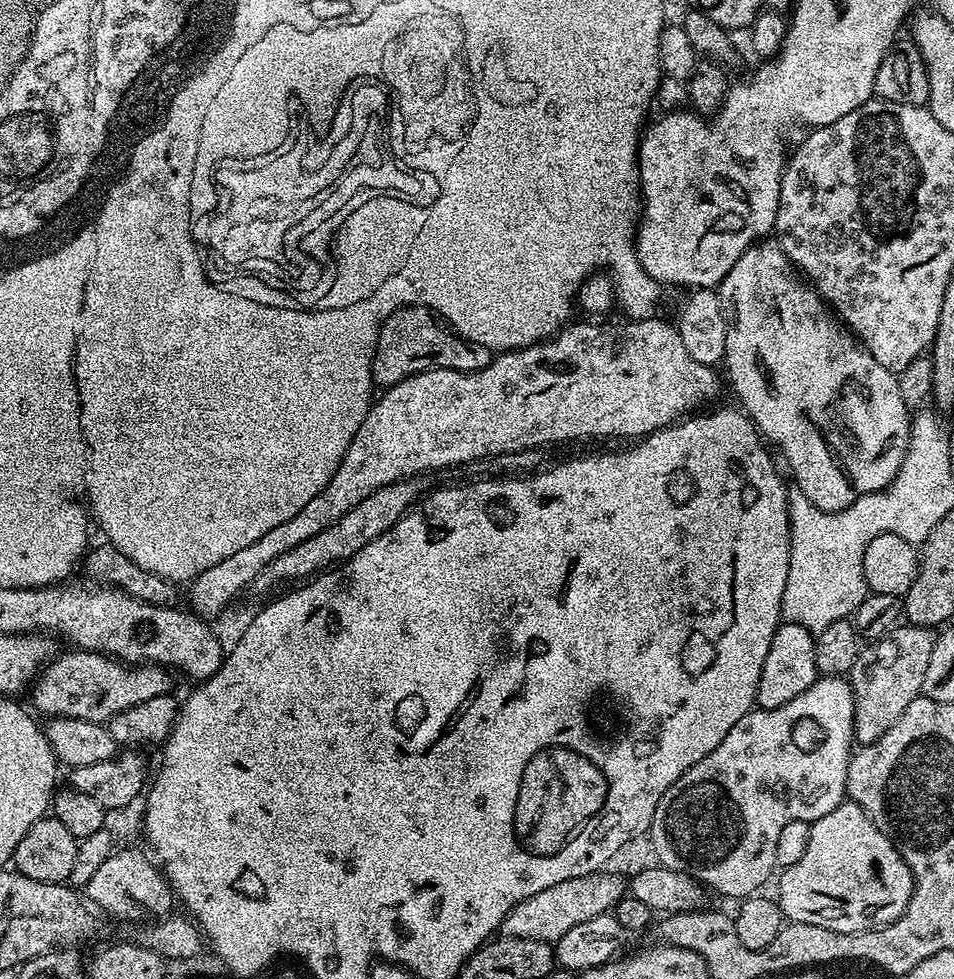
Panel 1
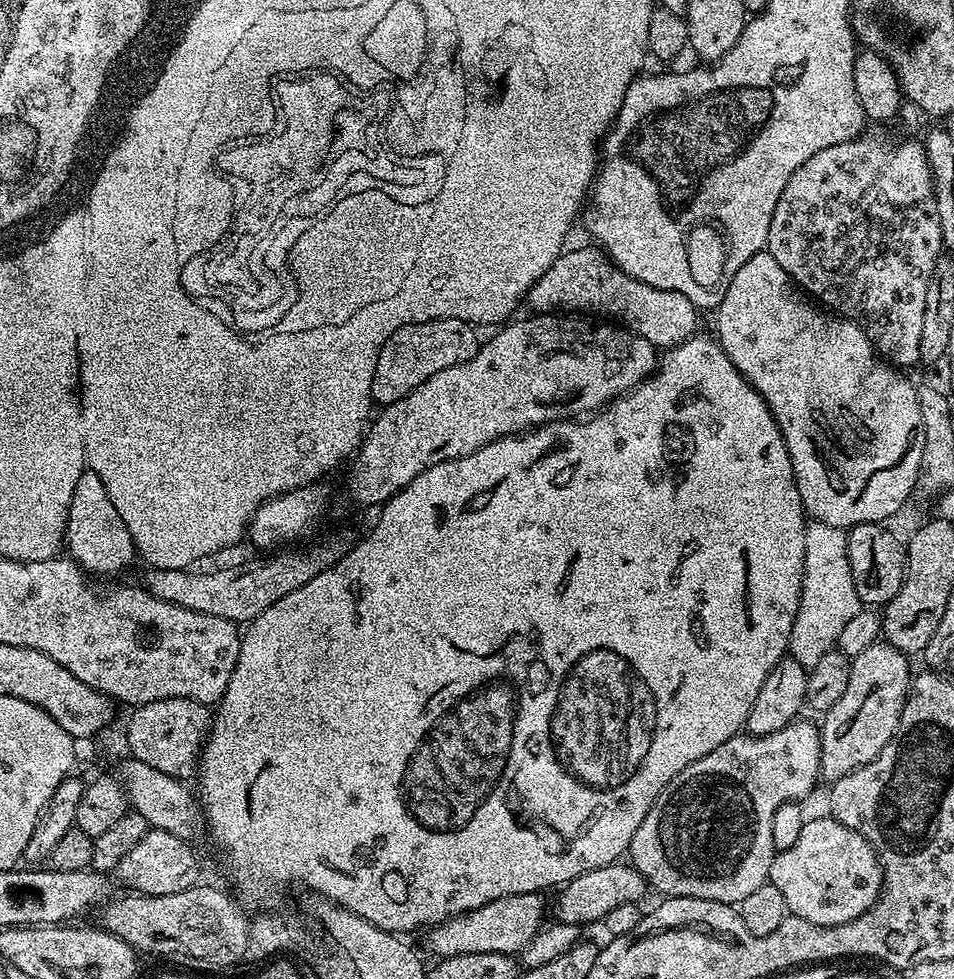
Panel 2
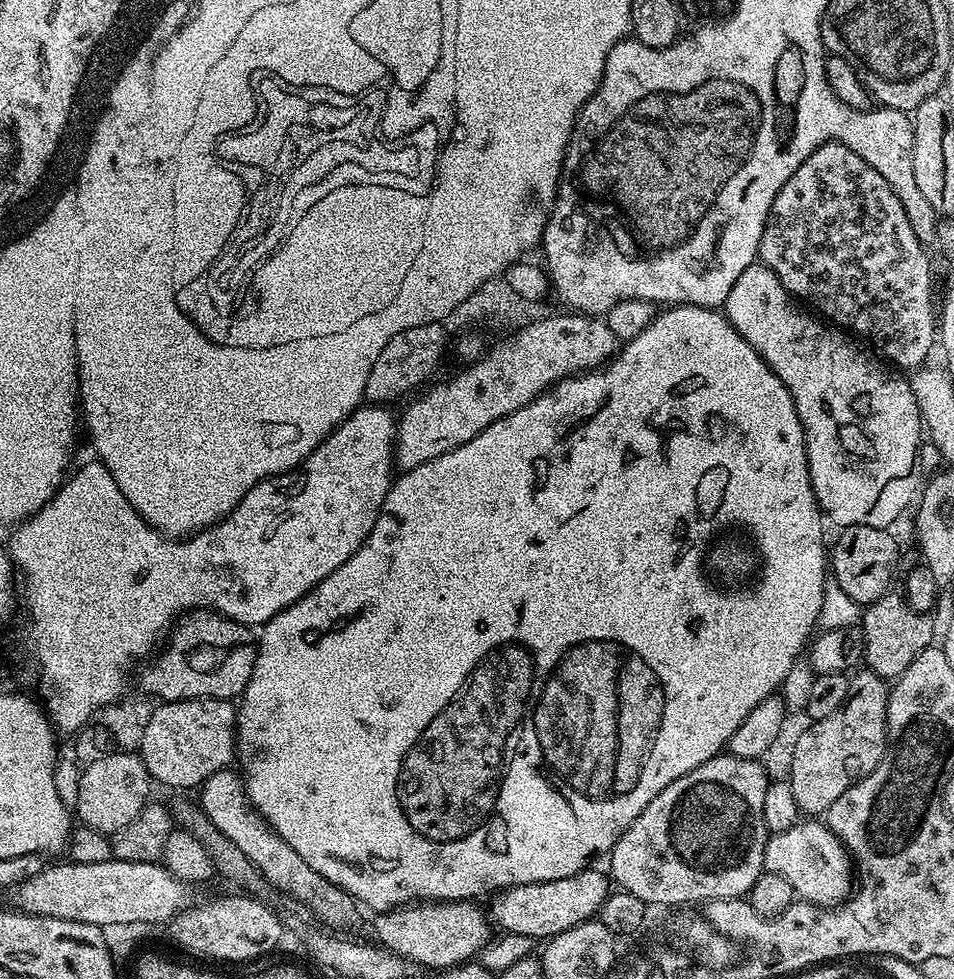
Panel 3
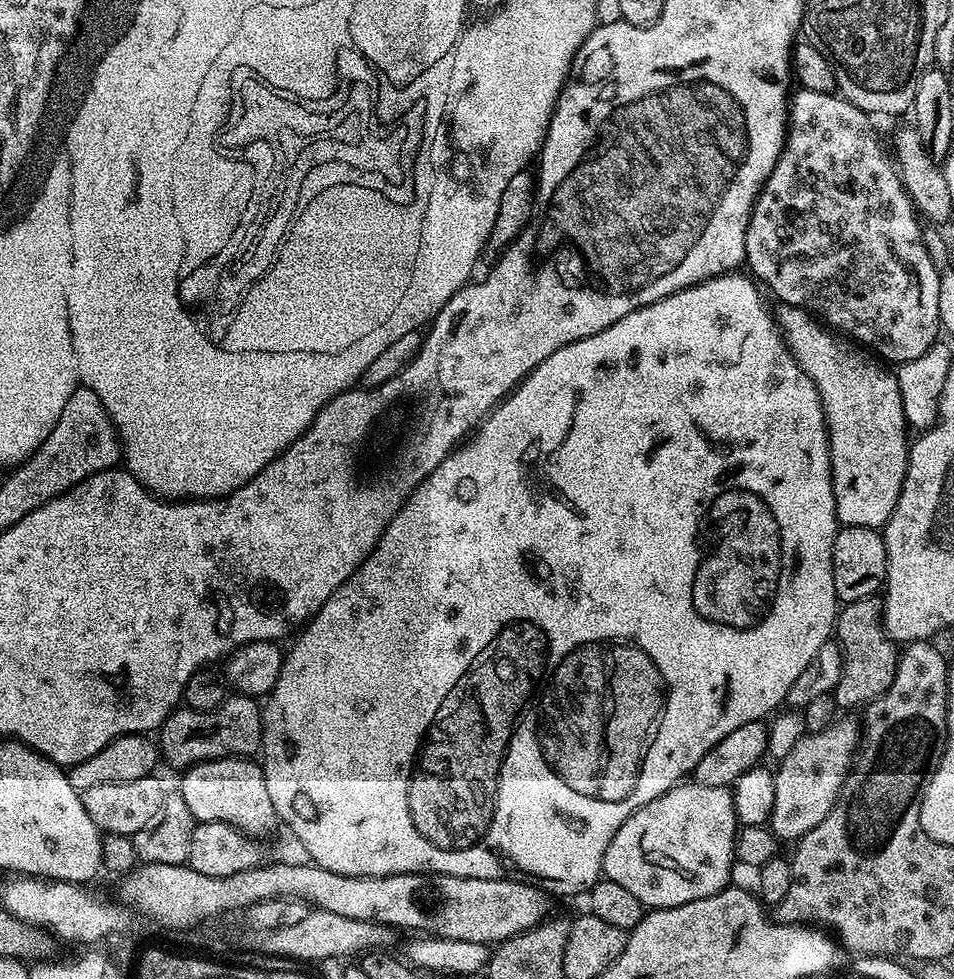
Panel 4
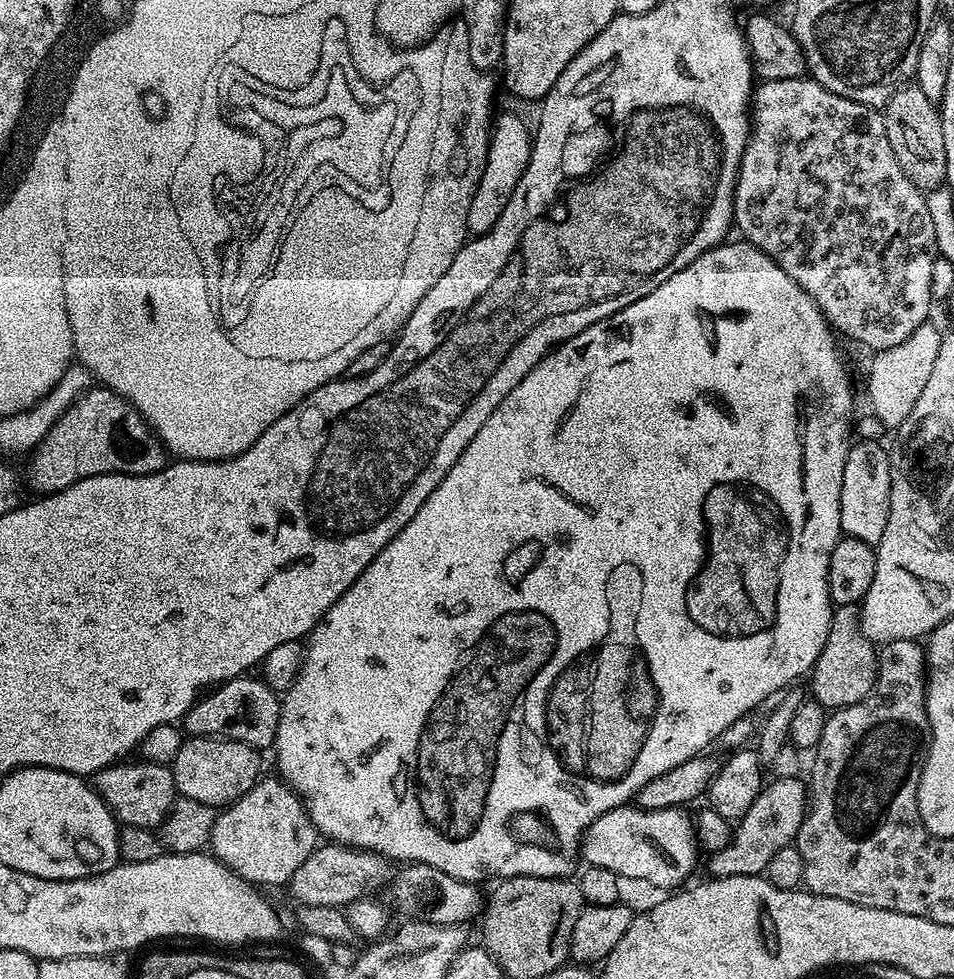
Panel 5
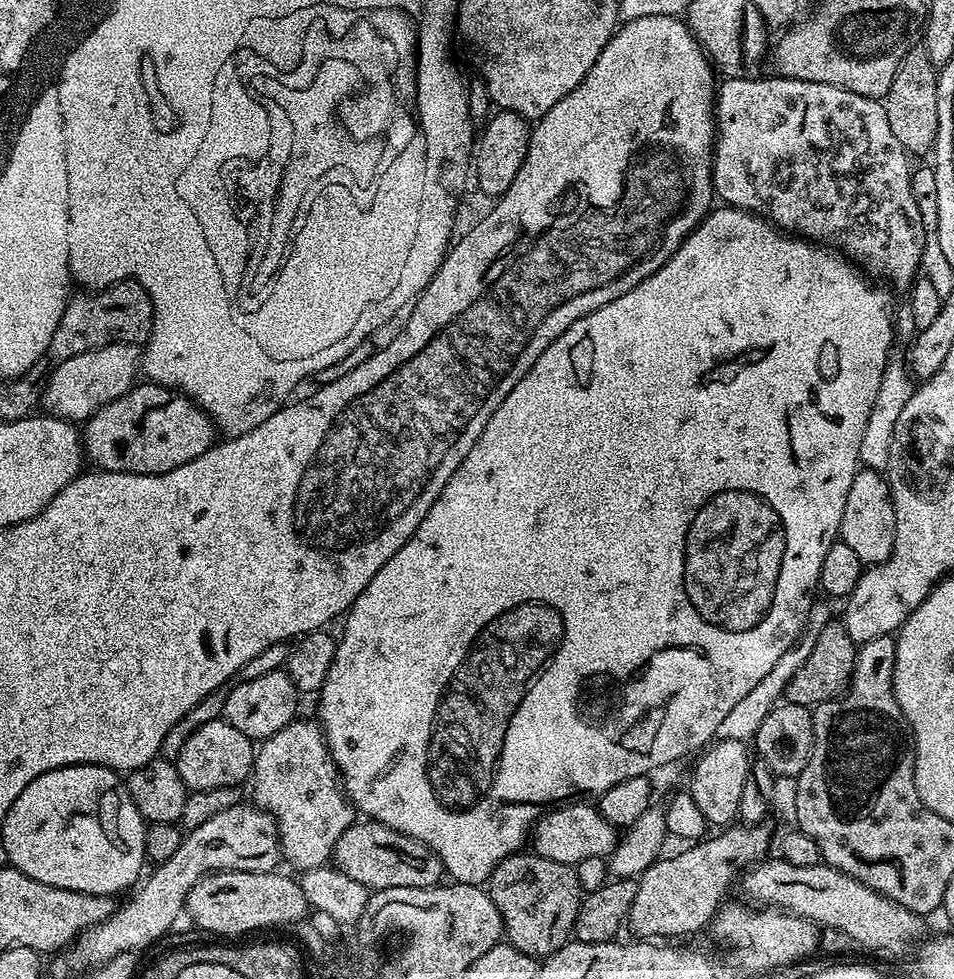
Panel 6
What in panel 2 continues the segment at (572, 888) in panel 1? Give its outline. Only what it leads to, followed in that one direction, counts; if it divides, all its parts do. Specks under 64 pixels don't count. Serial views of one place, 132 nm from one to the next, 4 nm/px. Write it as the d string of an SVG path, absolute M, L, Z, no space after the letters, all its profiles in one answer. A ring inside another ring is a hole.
M523 892L442 920L427 929L428 948L436 958L458 954L520 954L545 923L544 898L539 892Z

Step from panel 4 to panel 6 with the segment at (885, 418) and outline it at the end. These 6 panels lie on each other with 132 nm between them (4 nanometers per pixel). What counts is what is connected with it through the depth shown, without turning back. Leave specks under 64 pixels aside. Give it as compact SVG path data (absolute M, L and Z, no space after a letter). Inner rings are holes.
M872 470L857 471L854 482L850 486L850 494L846 494L846 510L842 514L839 539L864 565L884 564L892 559L894 546L894 510L892 494L888 490L888 481L883 475Z

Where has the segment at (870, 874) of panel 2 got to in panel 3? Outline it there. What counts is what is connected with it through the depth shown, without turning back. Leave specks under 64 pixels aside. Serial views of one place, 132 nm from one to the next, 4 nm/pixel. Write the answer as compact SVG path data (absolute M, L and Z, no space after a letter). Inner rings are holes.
M812 818L797 822L790 830L769 835L764 851L764 871L786 878L801 901L819 904L822 908L843 904L854 891L854 861L848 849L828 829L827 823Z

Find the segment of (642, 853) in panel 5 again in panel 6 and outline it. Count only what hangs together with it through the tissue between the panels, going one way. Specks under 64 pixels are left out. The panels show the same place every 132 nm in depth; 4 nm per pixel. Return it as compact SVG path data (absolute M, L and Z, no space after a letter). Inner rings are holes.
M568 802L553 807L547 814L541 815L530 833L530 844L536 847L533 848L535 855L573 866L582 862L582 858L608 858L617 841L617 829L602 818L599 807L592 802Z

